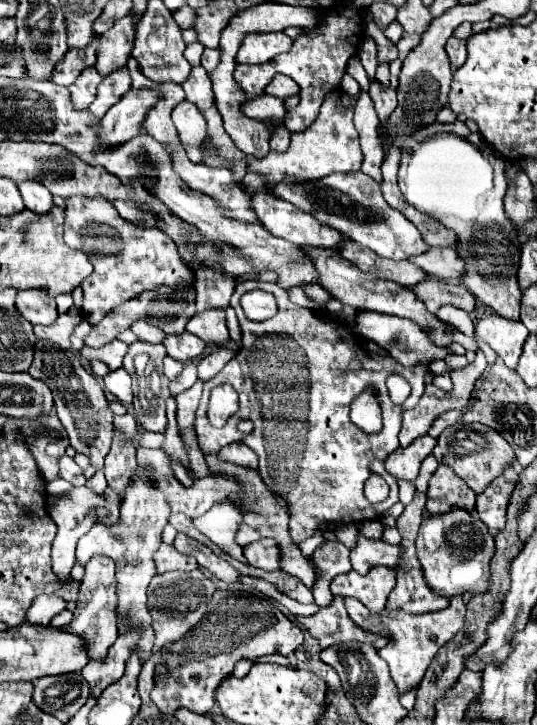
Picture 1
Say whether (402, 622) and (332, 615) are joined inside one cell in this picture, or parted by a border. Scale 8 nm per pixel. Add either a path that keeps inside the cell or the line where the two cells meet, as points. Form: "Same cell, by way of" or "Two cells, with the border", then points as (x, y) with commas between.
Two cells, with the border (344, 599), (344, 605), (349, 618), (359, 628), (363, 628), (364, 631), (372, 632), (373, 634), (388, 636), (388, 644), (381, 648)

